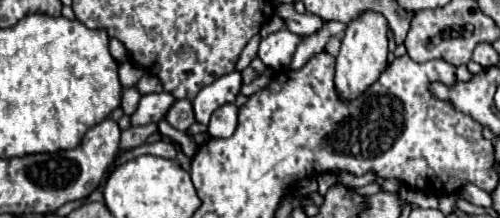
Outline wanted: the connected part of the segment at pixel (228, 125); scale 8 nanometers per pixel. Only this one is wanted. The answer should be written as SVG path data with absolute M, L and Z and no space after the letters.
M226 103L214 111L208 123L208 133L212 137L230 137L236 131L236 125L238 125L238 109L236 105Z

